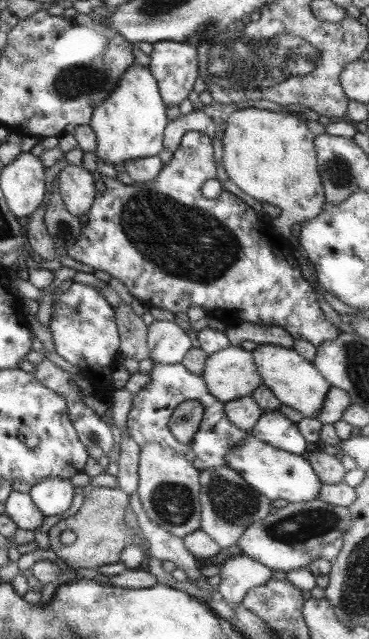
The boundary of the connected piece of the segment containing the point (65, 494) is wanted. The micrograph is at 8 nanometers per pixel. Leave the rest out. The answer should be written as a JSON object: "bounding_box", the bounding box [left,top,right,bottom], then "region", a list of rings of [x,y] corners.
{"bounding_box":[28,476,77,516],"region":[[[45,476],[30,486],[28,493],[43,516],[57,516],[69,508],[71,498],[77,491],[67,478]]]}

